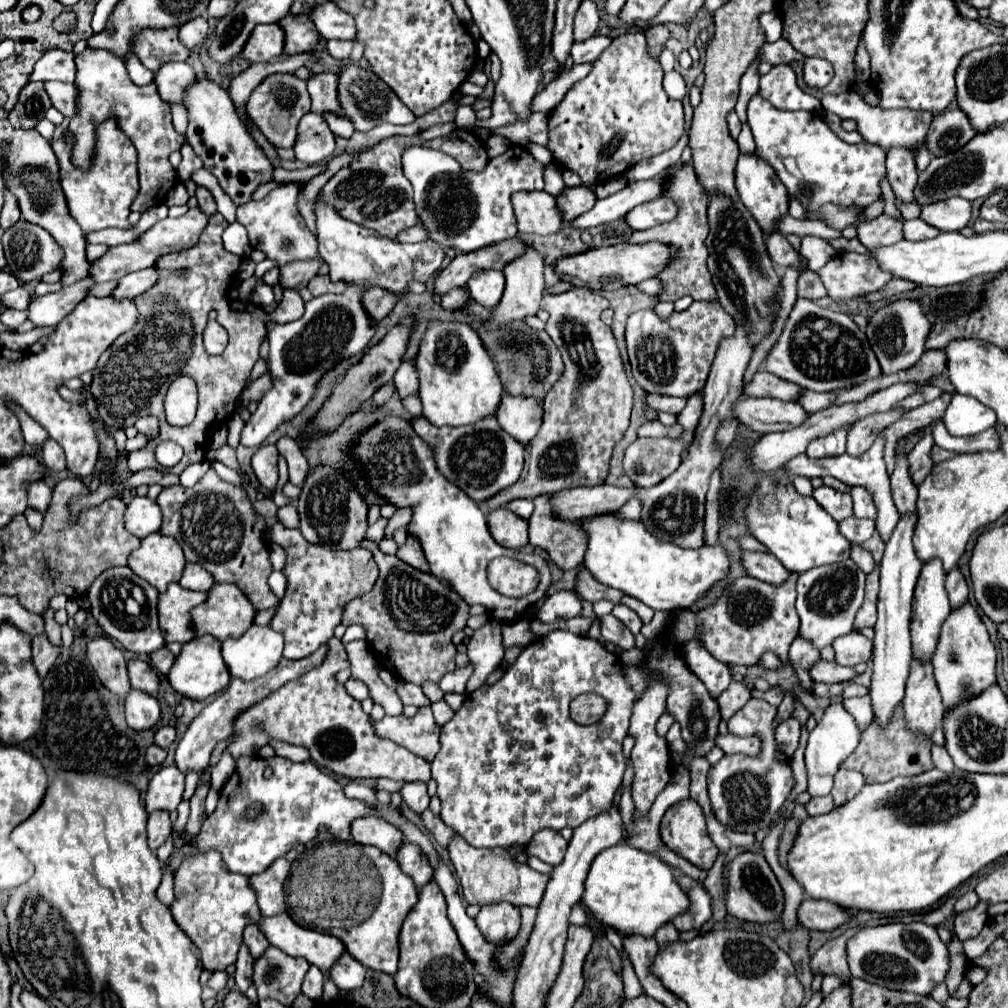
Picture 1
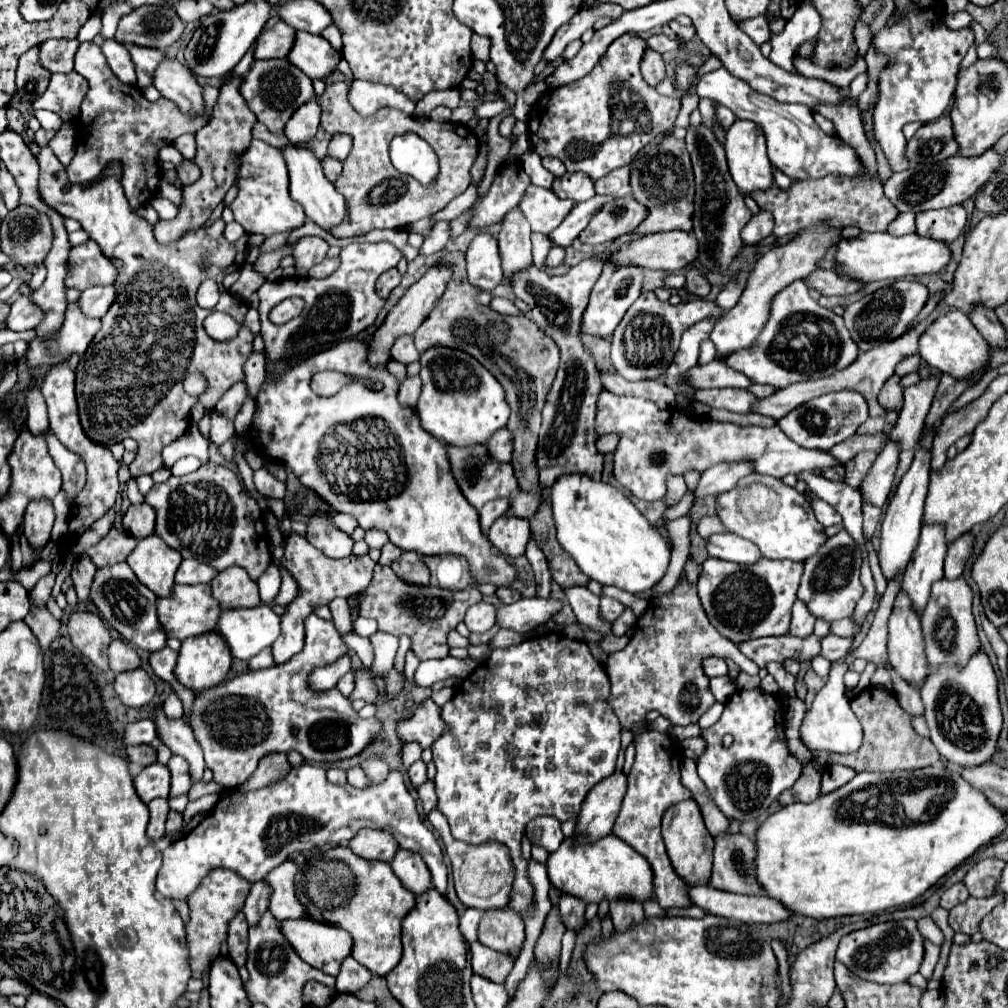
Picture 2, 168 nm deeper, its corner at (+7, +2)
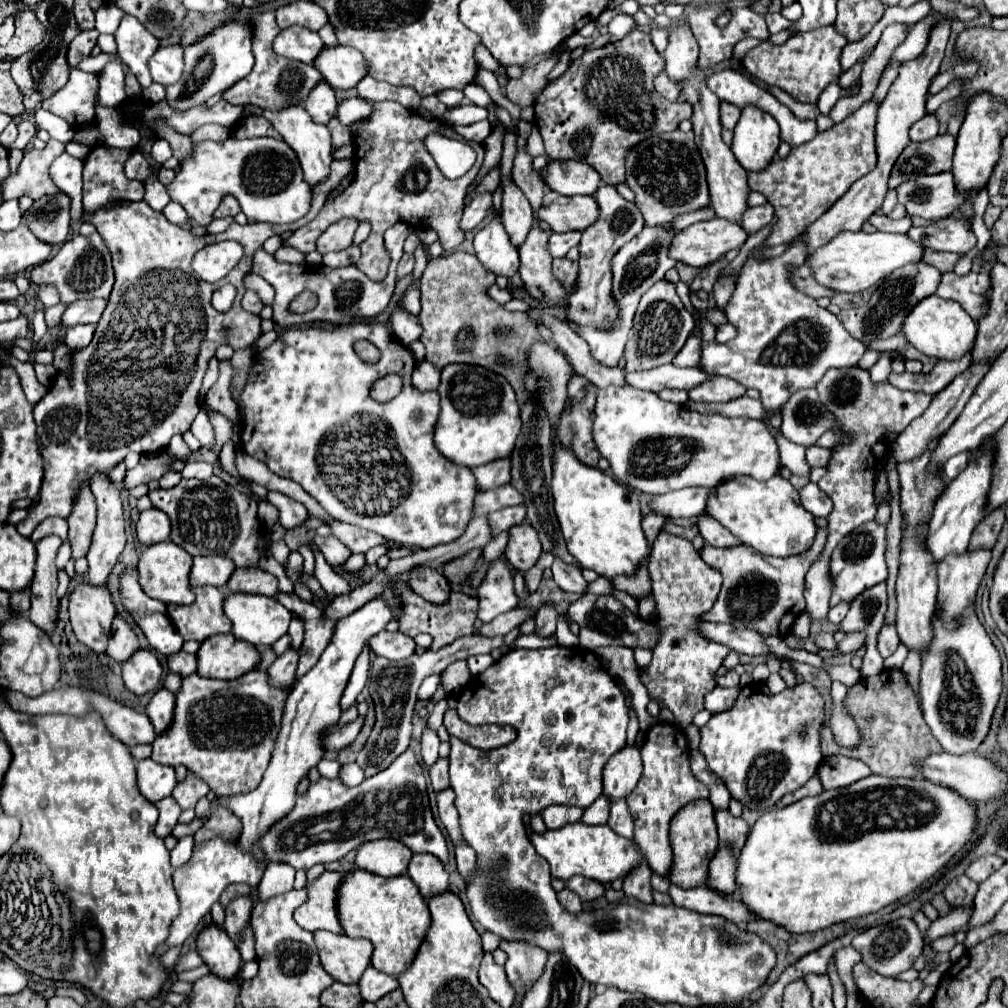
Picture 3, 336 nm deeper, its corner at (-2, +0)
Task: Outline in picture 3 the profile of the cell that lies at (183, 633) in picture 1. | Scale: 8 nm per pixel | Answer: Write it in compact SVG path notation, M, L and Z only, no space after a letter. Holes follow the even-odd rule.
M197 586L193 594L195 602L189 606L167 606L181 638L203 642L209 636L231 632L231 620L223 612L227 592L215 586Z

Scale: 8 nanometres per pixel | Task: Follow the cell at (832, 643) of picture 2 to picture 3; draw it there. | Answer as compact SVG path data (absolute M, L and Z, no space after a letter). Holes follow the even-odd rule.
M829 632L819 634L815 642L817 642L817 646L819 646L819 648L823 648L823 650L829 650L829 652L835 652L835 650L837 650L837 642L835 642L833 634L829 634Z

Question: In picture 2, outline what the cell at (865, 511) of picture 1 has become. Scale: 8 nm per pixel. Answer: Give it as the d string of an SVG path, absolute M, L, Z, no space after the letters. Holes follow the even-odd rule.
M888 442L886 448L878 454L874 466L866 474L860 490L864 498L874 506L884 506L888 502L892 490L892 474L896 474L900 450L896 450L896 442Z

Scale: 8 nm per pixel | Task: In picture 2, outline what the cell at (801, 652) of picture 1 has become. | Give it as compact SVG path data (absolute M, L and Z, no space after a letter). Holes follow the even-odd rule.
M796 600L796 602L794 602L794 608L792 608L790 634L792 634L792 636L800 636L800 638L808 636L808 634L812 634L812 630L814 630L814 622L816 622L816 618L812 618L812 614L808 614L804 602Z

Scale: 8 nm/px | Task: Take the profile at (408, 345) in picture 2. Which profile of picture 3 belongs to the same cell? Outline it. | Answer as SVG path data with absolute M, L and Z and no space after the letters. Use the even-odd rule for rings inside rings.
M395 308L393 316L391 316L391 326L393 326L393 332L403 346L409 346L411 342L419 340L423 334L419 320L415 316L399 310L399 308Z

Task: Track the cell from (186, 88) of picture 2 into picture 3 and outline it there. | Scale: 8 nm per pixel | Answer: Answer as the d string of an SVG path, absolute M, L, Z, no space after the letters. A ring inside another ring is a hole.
M161 46L149 60L151 78L163 86L171 86L181 80L183 74L183 48L181 46Z

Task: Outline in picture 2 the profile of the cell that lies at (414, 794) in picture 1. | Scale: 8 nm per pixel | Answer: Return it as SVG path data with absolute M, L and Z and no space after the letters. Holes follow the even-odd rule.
M422 760L414 762L410 768L408 768L408 776L410 776L410 782L414 784L414 788L418 788L424 780L426 780L426 764Z

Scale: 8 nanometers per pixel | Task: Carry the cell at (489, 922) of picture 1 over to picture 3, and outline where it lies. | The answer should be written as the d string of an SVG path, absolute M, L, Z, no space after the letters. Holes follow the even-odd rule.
M501 940L499 948L507 952L505 972L517 992L515 1002L521 1002L523 994L527 994L537 976L541 976L547 962L547 952L539 946L525 944L525 940Z

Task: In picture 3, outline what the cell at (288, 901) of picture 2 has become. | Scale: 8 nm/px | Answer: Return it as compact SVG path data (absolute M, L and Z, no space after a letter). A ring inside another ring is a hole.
M323 872L319 878L305 884L307 900L295 910L295 922L313 932L313 930L329 930L341 934L343 928L337 920L335 910L335 896L337 896L337 884L341 882L339 872Z

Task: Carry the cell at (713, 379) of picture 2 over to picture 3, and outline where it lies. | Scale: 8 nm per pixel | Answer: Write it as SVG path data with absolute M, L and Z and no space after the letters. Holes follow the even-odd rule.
M665 364L649 372L627 372L625 376L629 386L649 390L649 392L661 392L665 388L689 390L689 388L701 386L711 378L701 368L677 368L673 364Z

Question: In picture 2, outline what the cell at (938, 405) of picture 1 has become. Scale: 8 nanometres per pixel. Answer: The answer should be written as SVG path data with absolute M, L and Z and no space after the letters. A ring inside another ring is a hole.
M854 434L852 438L846 438L842 444L832 446L832 450L828 450L828 452L834 454L834 458L840 464L846 464L848 460L852 460L862 450L880 452L880 448L882 448L882 434L874 434L874 436L858 436L858 434Z

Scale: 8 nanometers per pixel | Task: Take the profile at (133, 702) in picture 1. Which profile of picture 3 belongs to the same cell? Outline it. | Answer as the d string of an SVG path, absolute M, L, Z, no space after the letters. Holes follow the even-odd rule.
M139 650L133 660L125 660L123 682L133 694L143 696L159 686L161 672L163 670L157 656L151 650Z

